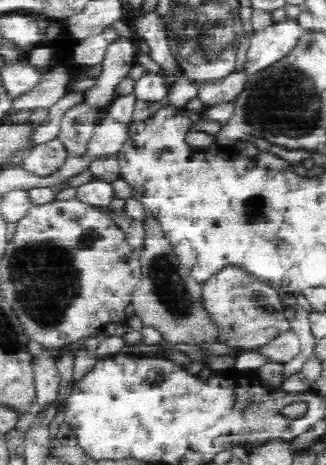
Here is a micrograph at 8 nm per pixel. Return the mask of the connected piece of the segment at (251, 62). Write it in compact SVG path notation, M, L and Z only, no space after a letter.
M285 18L263 31L253 33L244 64L249 76L285 59L297 47L304 32L297 19Z

